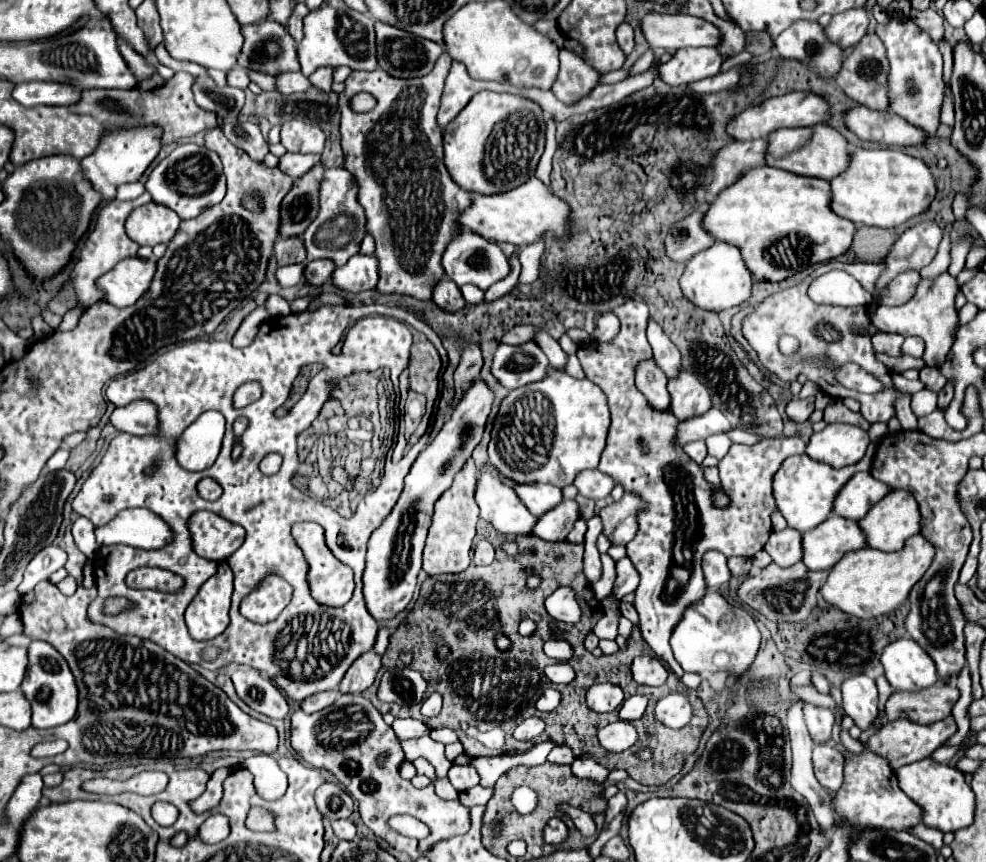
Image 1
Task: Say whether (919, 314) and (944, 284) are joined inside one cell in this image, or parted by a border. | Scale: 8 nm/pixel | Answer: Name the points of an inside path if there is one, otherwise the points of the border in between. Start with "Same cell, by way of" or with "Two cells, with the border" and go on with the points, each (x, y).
Same cell, by way of (931, 299)

